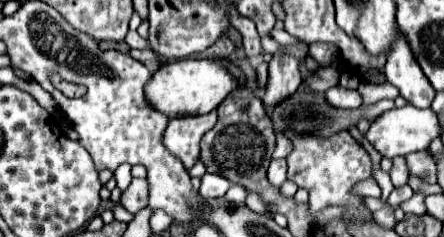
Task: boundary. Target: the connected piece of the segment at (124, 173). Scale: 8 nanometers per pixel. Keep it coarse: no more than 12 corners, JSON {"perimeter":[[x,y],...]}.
{"perimeter":[[122,163],[114,171],[114,179],[118,187],[124,187],[130,185],[130,165]]}

